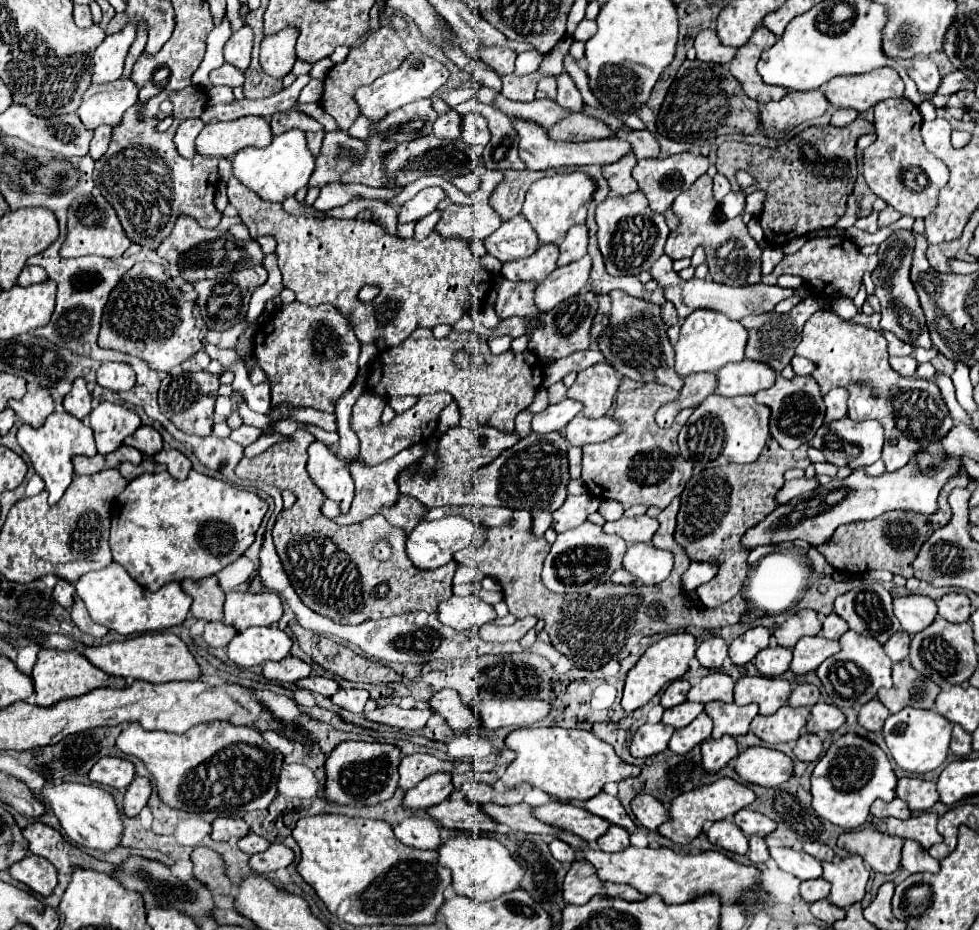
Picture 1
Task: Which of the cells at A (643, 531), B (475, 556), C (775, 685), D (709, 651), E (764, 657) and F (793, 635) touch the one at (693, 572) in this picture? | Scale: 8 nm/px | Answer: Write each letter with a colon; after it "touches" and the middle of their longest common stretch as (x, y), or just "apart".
A: apart
B: touches (680, 579)
C: apart
D: apart
E: apart
F: apart

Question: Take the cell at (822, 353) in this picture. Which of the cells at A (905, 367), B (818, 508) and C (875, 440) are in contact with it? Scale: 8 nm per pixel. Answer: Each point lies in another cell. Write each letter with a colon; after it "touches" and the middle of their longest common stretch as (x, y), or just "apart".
A: touches (896, 371)
B: touches (898, 469)
C: touches (864, 419)

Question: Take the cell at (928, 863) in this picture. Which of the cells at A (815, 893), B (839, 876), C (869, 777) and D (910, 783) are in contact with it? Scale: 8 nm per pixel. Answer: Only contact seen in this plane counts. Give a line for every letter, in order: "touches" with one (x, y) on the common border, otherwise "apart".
A: apart
B: apart
C: apart
D: apart

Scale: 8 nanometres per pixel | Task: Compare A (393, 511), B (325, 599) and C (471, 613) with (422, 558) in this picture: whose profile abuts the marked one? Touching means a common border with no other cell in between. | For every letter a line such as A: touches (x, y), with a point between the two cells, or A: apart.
A: touches (415, 526)
B: touches (416, 565)
C: apart

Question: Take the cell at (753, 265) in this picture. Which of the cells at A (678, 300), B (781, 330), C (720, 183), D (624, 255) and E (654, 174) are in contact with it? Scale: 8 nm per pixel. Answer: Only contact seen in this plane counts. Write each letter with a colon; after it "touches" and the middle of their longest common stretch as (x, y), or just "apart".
A: touches (732, 285)
B: apart
C: touches (711, 191)
D: touches (666, 242)
E: touches (676, 197)

